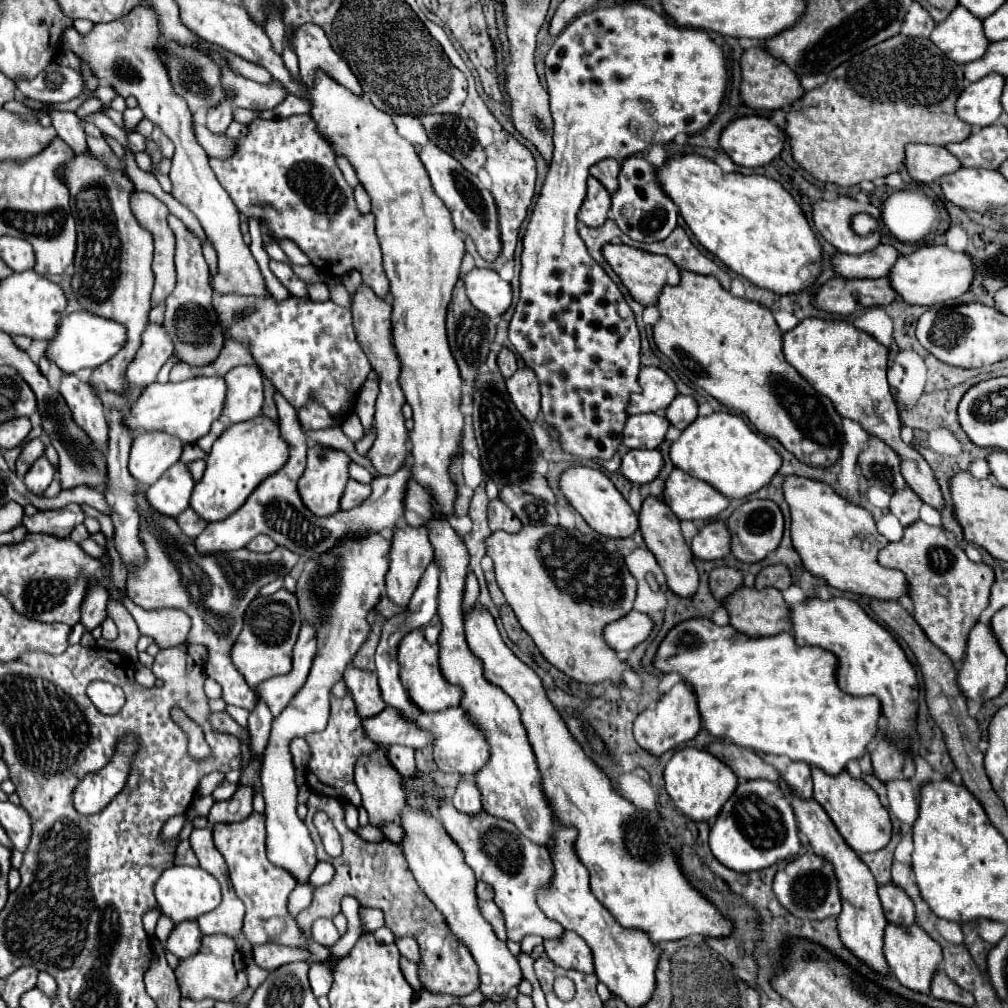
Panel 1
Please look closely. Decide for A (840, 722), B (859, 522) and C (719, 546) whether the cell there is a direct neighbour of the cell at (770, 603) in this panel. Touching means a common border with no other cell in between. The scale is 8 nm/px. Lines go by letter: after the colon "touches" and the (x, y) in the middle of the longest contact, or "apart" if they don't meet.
A: touches (758, 636)
B: apart
C: apart

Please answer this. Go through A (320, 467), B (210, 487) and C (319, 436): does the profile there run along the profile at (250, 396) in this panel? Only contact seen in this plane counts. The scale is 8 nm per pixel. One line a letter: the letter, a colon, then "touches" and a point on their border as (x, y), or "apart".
A: apart
B: touches (248, 420)
C: apart

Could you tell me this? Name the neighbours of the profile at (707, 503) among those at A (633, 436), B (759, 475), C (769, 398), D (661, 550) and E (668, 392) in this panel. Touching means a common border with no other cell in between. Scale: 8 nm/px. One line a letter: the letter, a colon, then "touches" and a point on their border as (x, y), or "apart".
A: apart
B: touches (703, 481)
C: apart
D: touches (670, 508)
E: apart

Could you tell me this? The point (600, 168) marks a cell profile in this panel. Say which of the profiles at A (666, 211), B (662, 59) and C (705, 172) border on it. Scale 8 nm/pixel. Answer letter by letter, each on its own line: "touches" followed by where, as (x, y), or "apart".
A: touches (617, 177)
B: touches (602, 159)
C: apart

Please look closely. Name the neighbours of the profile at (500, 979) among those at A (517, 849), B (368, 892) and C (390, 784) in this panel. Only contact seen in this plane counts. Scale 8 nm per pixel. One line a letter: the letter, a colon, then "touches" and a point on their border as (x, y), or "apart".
A: touches (458, 847)
B: touches (442, 916)
C: touches (401, 814)

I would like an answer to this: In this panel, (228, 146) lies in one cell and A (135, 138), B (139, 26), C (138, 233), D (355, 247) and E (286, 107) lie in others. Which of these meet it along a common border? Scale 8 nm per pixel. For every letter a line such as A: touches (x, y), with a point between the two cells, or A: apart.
A: apart
B: touches (198, 142)
C: apart
D: touches (227, 157)
E: apart

